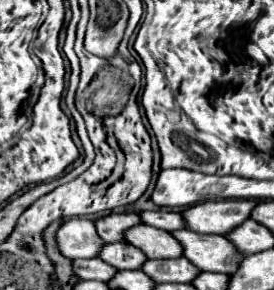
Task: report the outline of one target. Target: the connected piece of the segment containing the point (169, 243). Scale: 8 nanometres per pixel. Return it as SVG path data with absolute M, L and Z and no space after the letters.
M138 224L126 230L124 238L128 244L142 250L146 258L180 258L182 256L182 246L166 230Z

